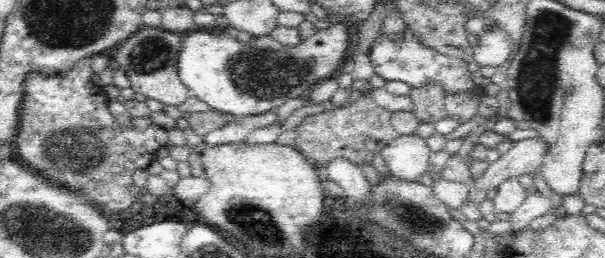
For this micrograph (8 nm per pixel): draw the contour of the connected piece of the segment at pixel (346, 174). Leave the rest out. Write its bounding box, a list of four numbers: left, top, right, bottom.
[325,158,371,207]

